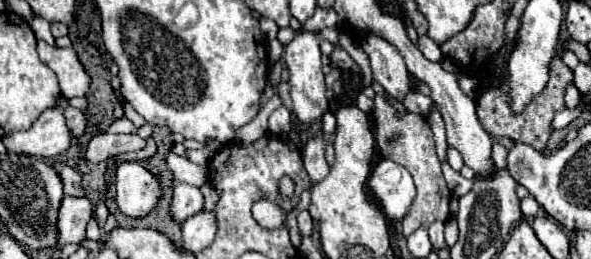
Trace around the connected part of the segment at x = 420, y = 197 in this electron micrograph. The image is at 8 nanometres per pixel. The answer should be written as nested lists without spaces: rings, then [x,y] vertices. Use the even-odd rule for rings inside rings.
[[[375,96],[375,108],[373,108],[373,120],[375,120],[375,142],[377,148],[381,152],[383,158],[393,160],[403,164],[417,186],[417,198],[411,206],[409,216],[405,216],[405,220],[401,222],[403,226],[403,236],[407,238],[411,232],[415,232],[417,228],[427,228],[431,222],[447,222],[451,212],[449,212],[449,202],[451,202],[451,192],[445,184],[443,172],[441,172],[441,162],[435,154],[435,140],[433,140],[433,132],[427,124],[427,120],[419,114],[399,114],[383,96]],[[399,134],[399,138],[395,142],[391,142],[391,136]]]

